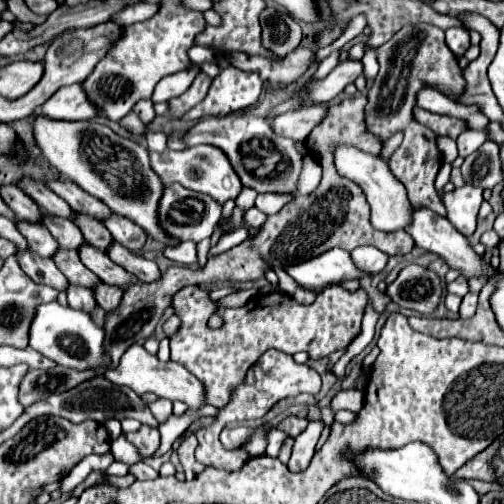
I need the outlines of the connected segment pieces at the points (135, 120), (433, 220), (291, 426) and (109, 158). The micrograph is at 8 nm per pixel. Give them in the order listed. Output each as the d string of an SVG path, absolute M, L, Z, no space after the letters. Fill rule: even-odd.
M135 112L127 114L125 118L121 118L119 124L121 124L121 128L125 128L131 134L137 134L137 136L143 136L145 134L145 124L139 120L139 116Z
M413 208L413 216L411 216L411 222L407 224L405 232L411 234L417 248L423 248L423 250L429 250L429 252L441 256L443 260L447 260L447 264L451 268L459 268L465 278L473 278L473 276L495 278L495 274L497 274L497 270L491 264L483 262L483 256L475 254L475 250L469 246L467 238L463 234L459 234L455 230L455 226L451 226L451 222L447 222L447 218L435 214L427 208Z
M291 416L291 418L287 418L287 420L283 420L277 428L281 428L283 432L287 432L289 436L297 436L297 434L301 434L301 430L305 430L307 428L307 420L301 420L301 418L295 418L295 416Z
M43 116L35 118L35 142L57 172L99 198L111 208L111 212L133 220L165 246L177 244L177 240L169 238L157 224L157 206L163 194L163 182L153 174L149 152L141 144L117 136L109 126L99 122L57 122Z

